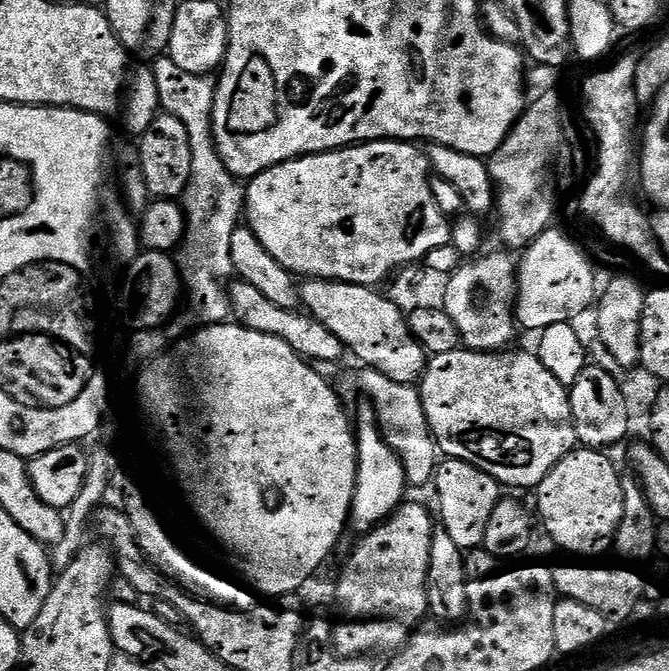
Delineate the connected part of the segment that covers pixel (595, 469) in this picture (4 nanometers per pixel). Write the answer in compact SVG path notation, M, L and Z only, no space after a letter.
M577 447L563 456L558 463L542 478L534 490L538 520L544 523L548 536L564 552L573 552L576 558L600 558L604 551L613 547L616 531L622 522L622 486L621 473L616 473L616 464L603 451Z

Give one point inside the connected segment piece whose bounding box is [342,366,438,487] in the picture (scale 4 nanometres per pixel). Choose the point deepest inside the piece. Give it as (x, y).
(402, 420)

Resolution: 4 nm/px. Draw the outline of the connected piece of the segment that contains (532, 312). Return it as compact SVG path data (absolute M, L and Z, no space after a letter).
M549 230L523 249L516 274L516 322L534 334L555 323L572 322L593 307L596 268L564 232Z

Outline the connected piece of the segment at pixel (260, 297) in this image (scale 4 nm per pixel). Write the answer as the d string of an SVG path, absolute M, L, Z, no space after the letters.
M239 278L231 281L229 292L235 319L244 327L270 334L274 338L282 338L282 342L289 344L299 356L312 362L321 360L324 364L336 364L346 356L346 349L338 334L334 334L334 330L326 330L326 326L307 311L278 306L270 302L270 298L266 298L266 294L258 290L258 286Z

